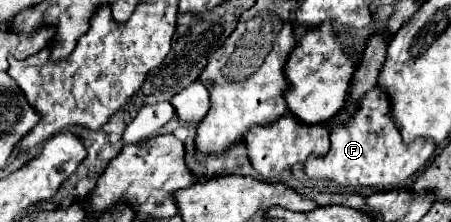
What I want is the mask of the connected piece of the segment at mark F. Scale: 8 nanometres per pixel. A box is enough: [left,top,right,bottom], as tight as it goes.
[305,87,433,189]

